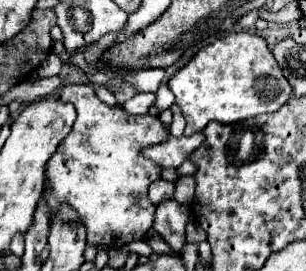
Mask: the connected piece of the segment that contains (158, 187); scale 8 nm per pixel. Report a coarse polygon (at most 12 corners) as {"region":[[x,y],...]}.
{"region":[[152,182],[148,196],[154,204],[174,198],[174,182]]}

